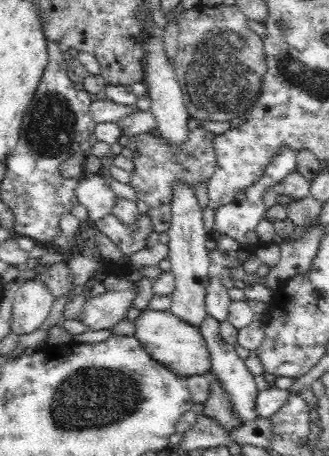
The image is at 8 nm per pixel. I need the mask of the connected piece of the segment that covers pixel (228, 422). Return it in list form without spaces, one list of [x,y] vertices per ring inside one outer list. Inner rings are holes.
[[[211,372],[209,376],[211,378],[211,392],[208,399],[203,403],[203,415],[210,416],[213,420],[222,424],[229,433],[231,428],[242,426],[241,421],[239,421],[237,415],[233,413],[231,399],[229,399],[227,392],[219,385],[219,381],[217,381],[215,374]]]

